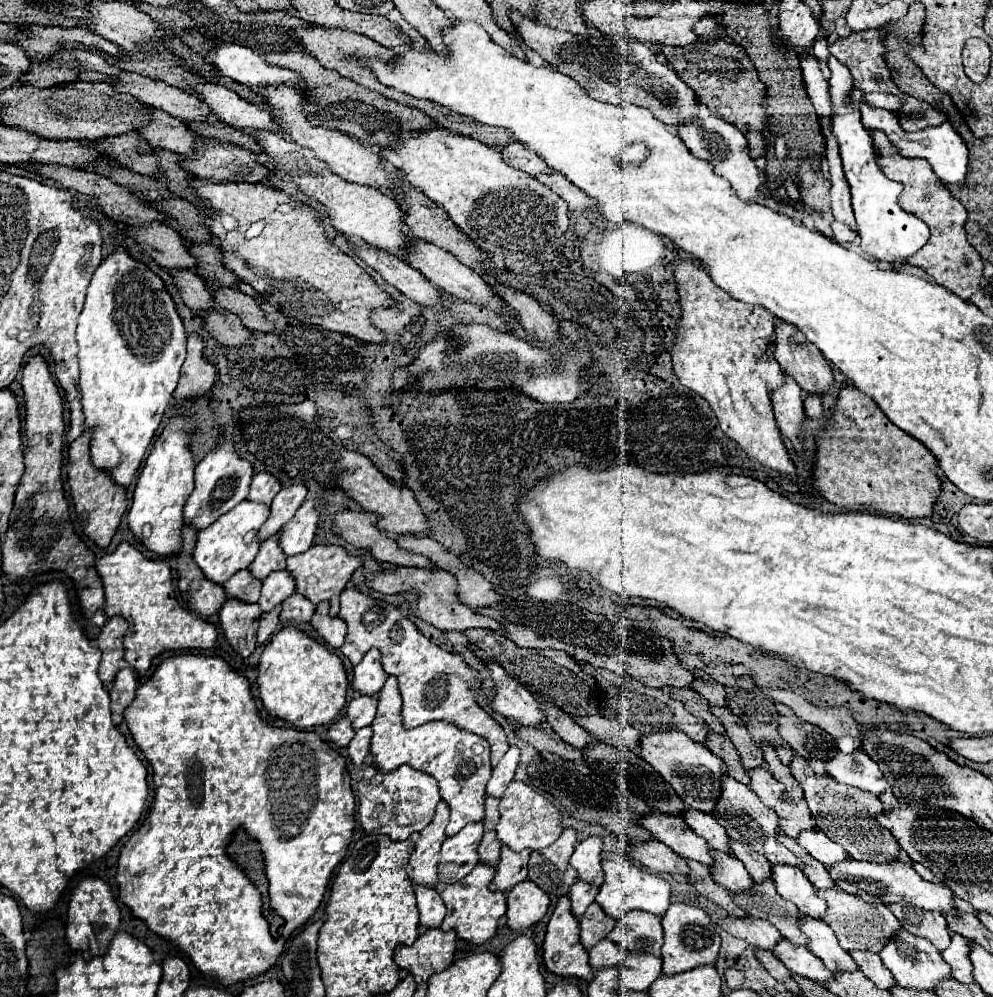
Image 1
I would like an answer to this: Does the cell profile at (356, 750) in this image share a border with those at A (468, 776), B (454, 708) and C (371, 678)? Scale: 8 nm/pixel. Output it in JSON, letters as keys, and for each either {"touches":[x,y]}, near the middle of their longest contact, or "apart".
{"A":{"touches":[370,740]},"B":"apart","C":"apart"}

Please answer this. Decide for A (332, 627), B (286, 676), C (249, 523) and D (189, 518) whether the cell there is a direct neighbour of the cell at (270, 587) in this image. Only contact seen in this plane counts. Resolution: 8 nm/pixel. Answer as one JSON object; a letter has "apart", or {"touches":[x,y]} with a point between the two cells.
{"A":"apart","B":"apart","C":"apart","D":"apart"}

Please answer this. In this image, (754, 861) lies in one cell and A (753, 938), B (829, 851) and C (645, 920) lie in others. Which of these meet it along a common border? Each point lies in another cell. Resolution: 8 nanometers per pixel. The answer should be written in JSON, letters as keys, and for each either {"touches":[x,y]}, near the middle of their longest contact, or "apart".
{"A":"apart","B":"apart","C":"apart"}

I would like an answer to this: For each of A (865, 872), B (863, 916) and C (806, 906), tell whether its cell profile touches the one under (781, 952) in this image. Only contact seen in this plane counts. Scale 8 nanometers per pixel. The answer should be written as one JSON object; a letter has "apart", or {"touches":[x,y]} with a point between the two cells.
{"A":"apart","B":"apart","C":"apart"}

